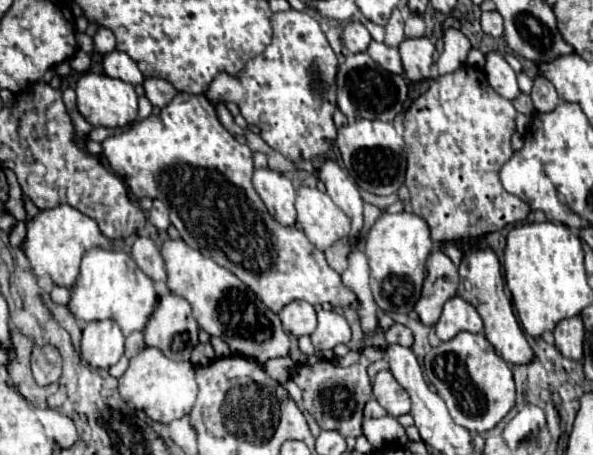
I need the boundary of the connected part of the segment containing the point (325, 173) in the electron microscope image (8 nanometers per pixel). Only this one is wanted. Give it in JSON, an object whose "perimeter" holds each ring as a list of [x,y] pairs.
{"perimeter":[[[330,159],[322,161],[318,175],[320,175],[322,183],[326,185],[326,193],[332,197],[332,201],[350,217],[350,221],[352,221],[350,239],[358,239],[362,225],[364,225],[362,223],[364,201],[360,197],[358,185],[352,181],[352,177],[348,177],[344,173],[344,169],[338,163],[334,163]]]}

